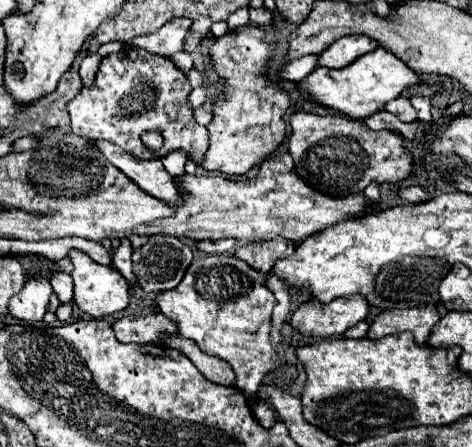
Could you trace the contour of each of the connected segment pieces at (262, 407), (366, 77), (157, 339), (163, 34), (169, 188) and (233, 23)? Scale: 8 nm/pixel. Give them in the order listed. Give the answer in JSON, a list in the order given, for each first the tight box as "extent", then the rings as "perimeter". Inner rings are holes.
[{"extent":[254,399,276,429],"perimeter":[[[256,399],[256,401],[258,401],[258,407],[256,407],[254,415],[256,415],[258,423],[262,423],[262,427],[264,427],[264,429],[272,429],[272,423],[276,423],[274,411],[272,411],[264,401],[260,401],[260,399]]]},{"extent":[296,47,420,119],"perimeter":[[[378,47],[372,53],[362,55],[360,59],[356,59],[354,63],[350,63],[348,67],[342,67],[342,69],[326,69],[322,65],[318,65],[316,71],[312,71],[312,75],[298,81],[296,87],[304,99],[308,99],[332,113],[346,115],[348,119],[350,117],[364,119],[364,117],[370,117],[376,111],[380,111],[386,101],[400,97],[402,93],[406,93],[406,89],[416,87],[418,83],[420,83],[420,77],[412,69],[408,69],[390,51]]]},{"extent":[114,315,178,343],"perimeter":[[[128,315],[118,319],[114,325],[114,335],[120,343],[162,343],[162,335],[178,335],[176,325],[166,317],[154,315]]]},{"extent":[130,17,192,57],"perimeter":[[[176,17],[176,19],[170,19],[156,33],[150,33],[150,35],[144,35],[144,37],[136,37],[134,41],[130,41],[130,45],[136,45],[136,47],[140,45],[146,51],[152,51],[152,53],[160,53],[160,55],[170,57],[170,55],[182,51],[182,45],[184,45],[184,37],[186,37],[188,27],[192,27],[192,21],[190,19]]]},{"extent":[96,141,182,207],"perimeter":[[[96,141],[96,145],[104,153],[104,157],[110,163],[114,163],[124,175],[128,175],[128,179],[132,179],[142,191],[154,195],[164,203],[170,203],[170,207],[180,205],[182,195],[174,187],[174,179],[168,175],[160,159],[152,161],[136,159],[134,155],[124,153],[120,147],[112,145],[110,141]]]},{"extent":[228,9,248,31],"perimeter":[[[240,9],[240,11],[234,11],[230,17],[228,17],[228,25],[232,31],[244,27],[248,23],[248,9]]]}]

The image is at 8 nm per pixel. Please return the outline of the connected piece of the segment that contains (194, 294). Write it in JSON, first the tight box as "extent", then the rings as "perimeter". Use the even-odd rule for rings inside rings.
{"extent":[156,255,280,397],"perimeter":[[[234,255],[196,259],[180,285],[158,293],[156,303],[160,313],[178,325],[182,337],[194,339],[202,351],[232,365],[238,387],[246,395],[254,397],[266,375],[280,367],[280,361],[274,361],[280,353],[270,343],[270,315],[276,299],[266,285],[266,273],[254,271]]]}

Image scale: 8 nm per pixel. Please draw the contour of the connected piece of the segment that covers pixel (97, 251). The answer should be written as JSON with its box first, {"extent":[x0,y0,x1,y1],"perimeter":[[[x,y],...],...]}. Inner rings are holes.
{"extent":[66,237,112,265],"perimeter":[[[66,237],[66,243],[68,243],[68,251],[70,249],[78,249],[78,251],[84,251],[88,257],[92,257],[92,261],[96,263],[106,263],[110,265],[112,263],[112,253],[108,249],[104,249],[100,243],[92,243],[92,241],[84,241],[84,239],[76,239],[76,237]]]}

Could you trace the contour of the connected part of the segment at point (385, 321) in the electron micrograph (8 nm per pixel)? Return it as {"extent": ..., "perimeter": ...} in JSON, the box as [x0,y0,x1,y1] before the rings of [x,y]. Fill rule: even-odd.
{"extent":[368,303,440,345],"perimeter":[[[426,303],[426,305],[414,307],[414,309],[388,309],[388,311],[382,311],[380,315],[376,315],[376,319],[370,325],[368,337],[382,339],[392,333],[410,331],[410,333],[414,333],[416,343],[426,345],[430,331],[438,319],[440,319],[440,315],[438,315],[434,303]]]}

